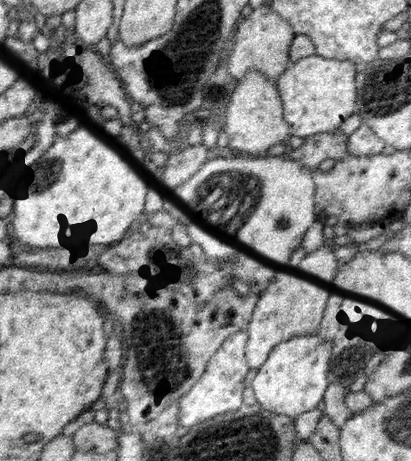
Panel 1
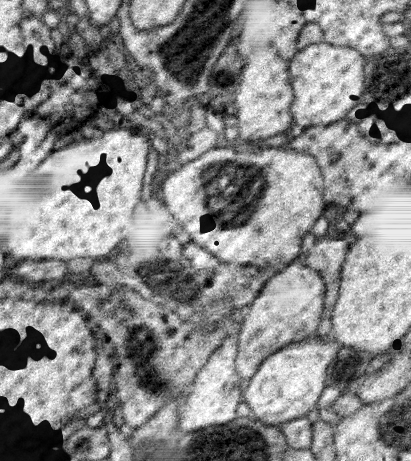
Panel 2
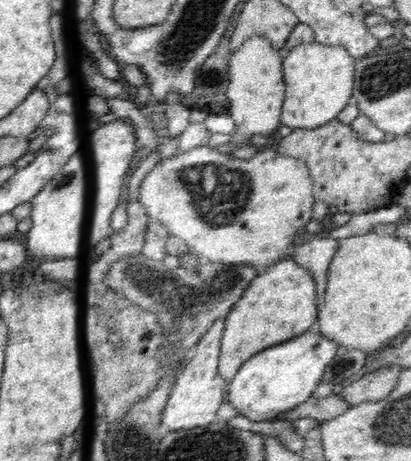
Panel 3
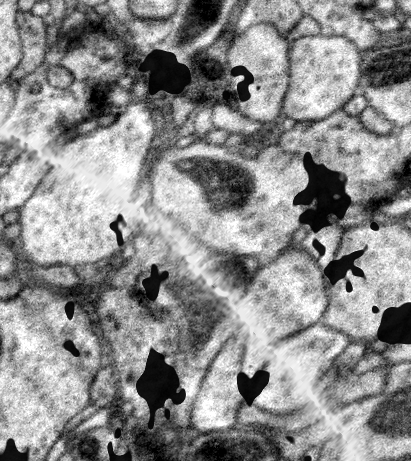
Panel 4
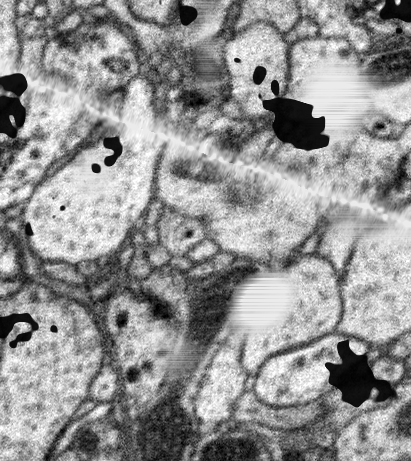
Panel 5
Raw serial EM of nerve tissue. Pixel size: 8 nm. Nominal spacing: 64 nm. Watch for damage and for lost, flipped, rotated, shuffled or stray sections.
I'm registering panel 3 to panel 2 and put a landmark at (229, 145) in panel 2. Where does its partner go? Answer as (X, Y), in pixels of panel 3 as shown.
(219, 146)

